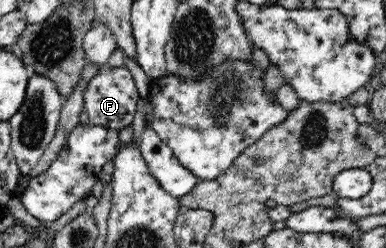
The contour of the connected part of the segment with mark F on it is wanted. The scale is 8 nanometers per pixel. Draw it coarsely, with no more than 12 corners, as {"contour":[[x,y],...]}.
{"contour":[[126,66],[106,67],[88,83],[90,125],[123,129],[140,99]]}

